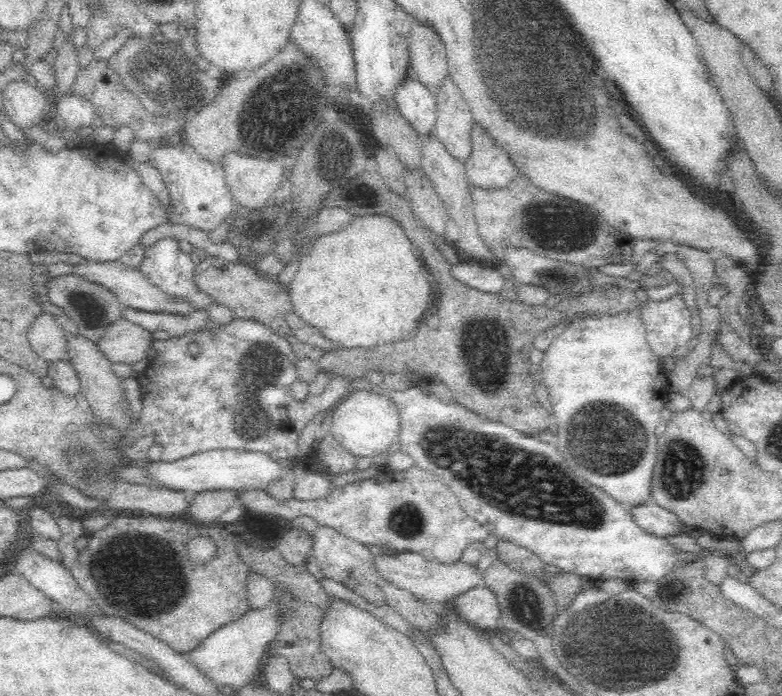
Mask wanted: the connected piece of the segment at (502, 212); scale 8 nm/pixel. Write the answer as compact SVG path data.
M522 175L502 190L476 188L472 198L478 238L488 250L502 250L508 246L526 249L545 259L570 263L586 270L629 263L631 260L631 257L623 257L620 251L620 246L630 246L633 241L629 234L608 226L594 207L582 206L578 202L562 200L536 190Z

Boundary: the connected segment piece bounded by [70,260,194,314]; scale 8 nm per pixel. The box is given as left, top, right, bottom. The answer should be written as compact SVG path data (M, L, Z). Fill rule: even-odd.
M83 260L80 263L72 264L70 275L82 279L82 281L92 282L106 288L107 291L116 295L116 298L126 308L154 312L179 312L180 314L186 314L186 312L190 312L191 310L194 311L194 308L190 308L190 305L184 301L168 301L168 297L162 291L146 283L146 279L142 277L142 273L134 268L134 266L128 266L125 260L114 262Z

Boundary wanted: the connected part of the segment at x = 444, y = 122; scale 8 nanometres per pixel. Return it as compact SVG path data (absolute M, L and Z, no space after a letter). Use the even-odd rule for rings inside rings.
M449 74L444 76L436 92L436 116L432 133L456 158L466 160L470 154L473 116L462 100L459 88Z

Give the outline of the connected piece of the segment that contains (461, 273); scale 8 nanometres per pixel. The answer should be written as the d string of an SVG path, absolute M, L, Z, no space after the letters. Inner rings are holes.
M458 264L452 270L460 282L472 288L478 288L486 294L498 294L500 290L506 288L506 282L508 282L498 270L484 268L480 264Z

